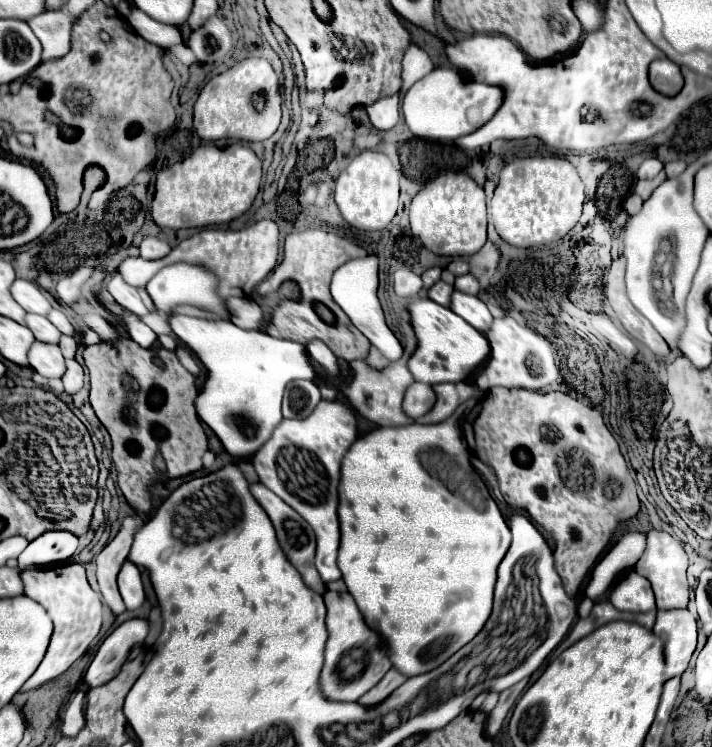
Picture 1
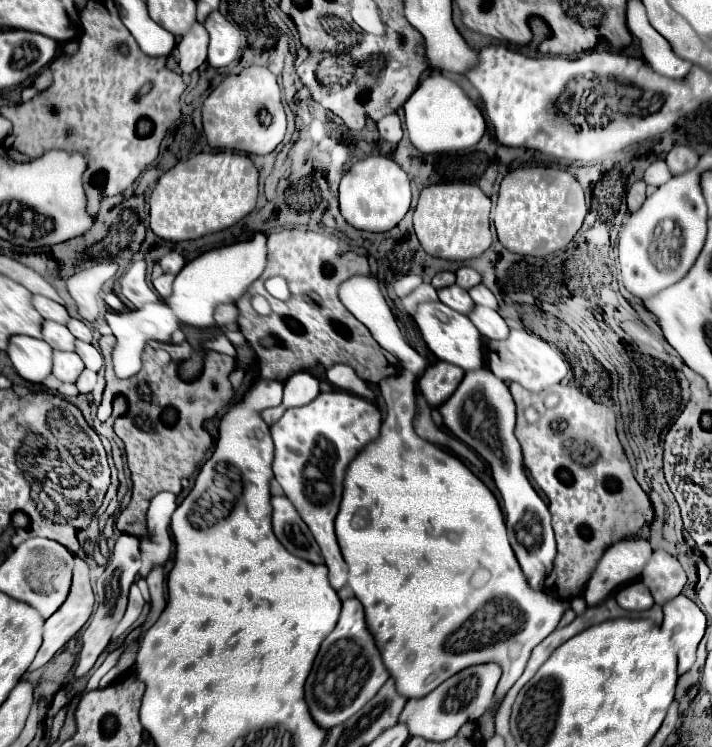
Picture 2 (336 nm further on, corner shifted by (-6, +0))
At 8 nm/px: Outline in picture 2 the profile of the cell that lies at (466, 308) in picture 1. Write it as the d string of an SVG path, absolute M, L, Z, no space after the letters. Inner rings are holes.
M475 306L469 312L469 320L477 326L477 330L489 338L489 340L503 340L509 334L509 326L505 324L505 320L491 308L485 306Z

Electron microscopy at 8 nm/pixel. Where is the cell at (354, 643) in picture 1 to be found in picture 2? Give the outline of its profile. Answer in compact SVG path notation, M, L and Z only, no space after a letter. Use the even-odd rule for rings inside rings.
M357 598L343 600L343 610L333 632L323 640L311 674L305 682L305 702L315 724L323 730L343 724L359 712L387 682L389 672L383 666L381 654L365 626L363 606Z

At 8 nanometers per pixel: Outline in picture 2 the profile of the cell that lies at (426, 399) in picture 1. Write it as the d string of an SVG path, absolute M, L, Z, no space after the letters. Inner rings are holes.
M437 362L429 366L419 378L419 390L429 404L439 406L455 392L463 376L465 376L465 370L461 370L459 366L449 362Z

